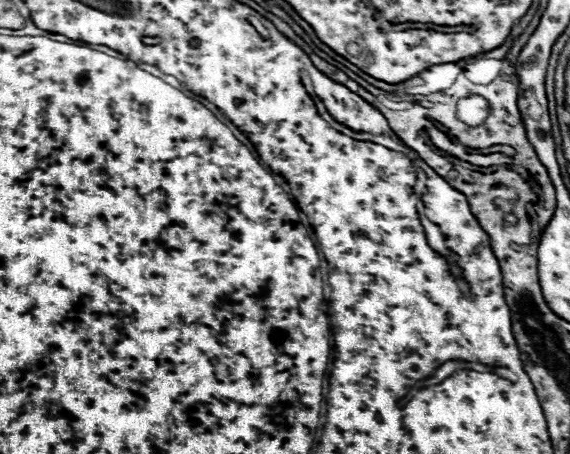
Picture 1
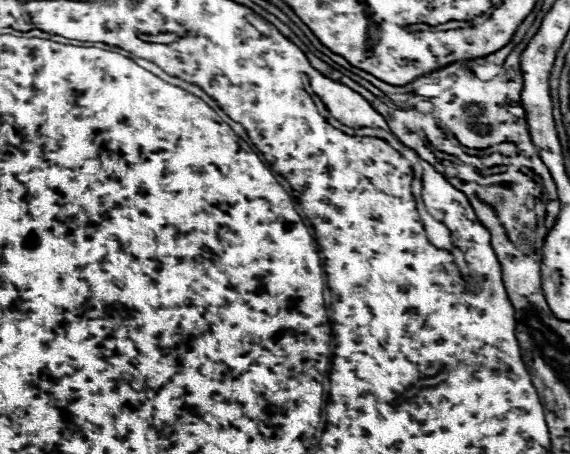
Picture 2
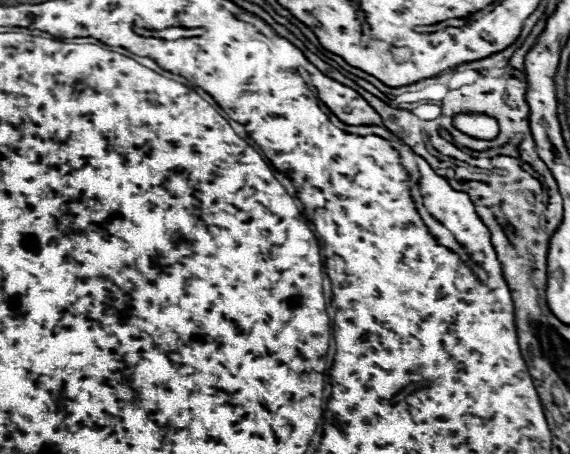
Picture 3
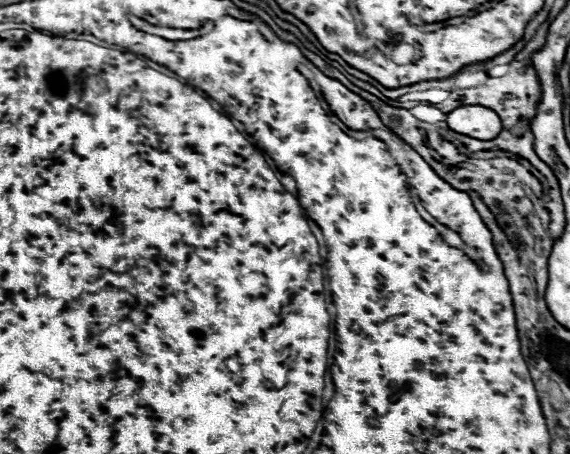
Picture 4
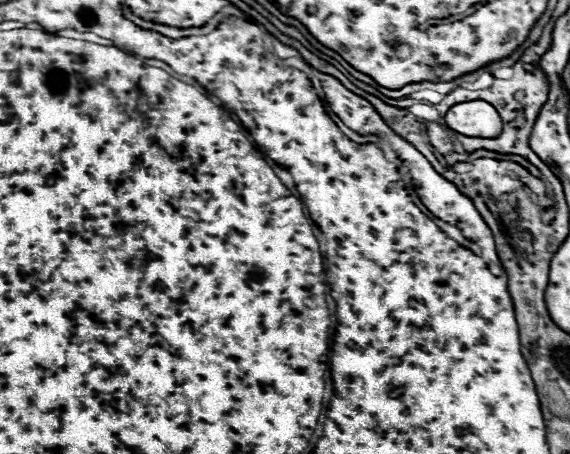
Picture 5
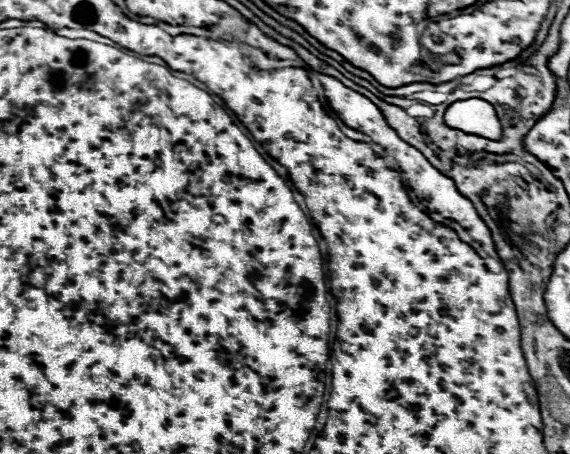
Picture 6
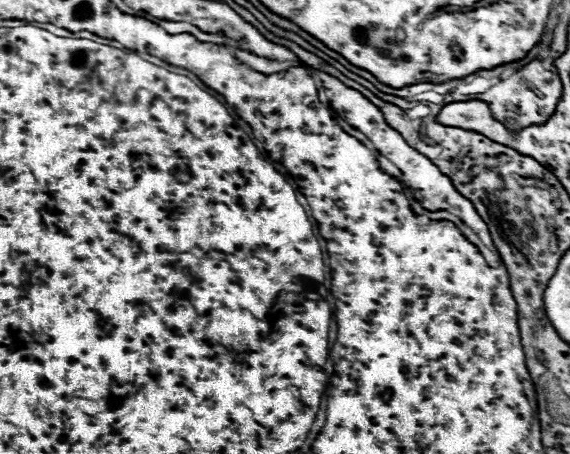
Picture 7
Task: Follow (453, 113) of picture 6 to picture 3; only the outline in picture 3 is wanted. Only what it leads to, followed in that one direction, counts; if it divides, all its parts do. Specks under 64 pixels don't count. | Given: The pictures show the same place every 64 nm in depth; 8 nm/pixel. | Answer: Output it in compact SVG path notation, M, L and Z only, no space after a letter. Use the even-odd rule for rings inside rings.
M462 112L462 114L456 114L452 118L452 122L460 132L464 132L472 138L480 138L480 140L493 139L499 132L497 120L485 114Z

